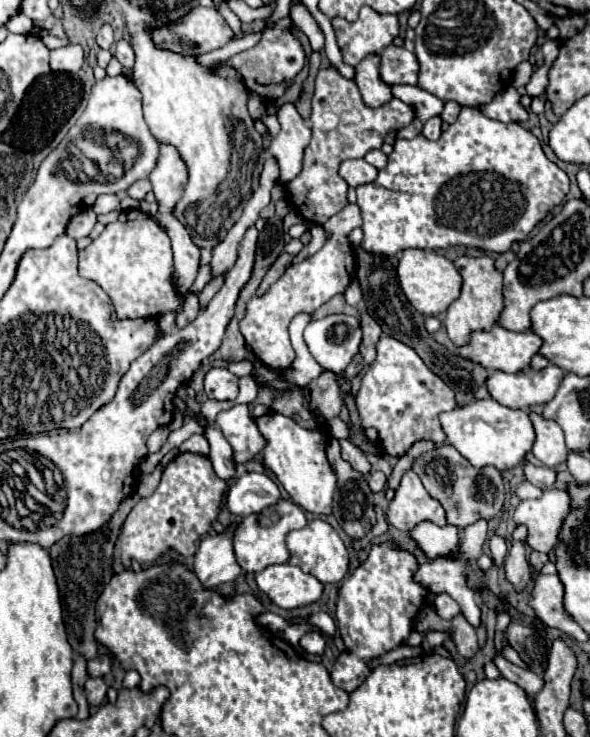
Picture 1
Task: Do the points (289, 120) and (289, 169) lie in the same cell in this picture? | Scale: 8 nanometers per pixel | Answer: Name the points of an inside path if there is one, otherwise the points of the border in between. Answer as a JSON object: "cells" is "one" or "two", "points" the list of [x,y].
{"cells":"one","points":[[295,145]]}

